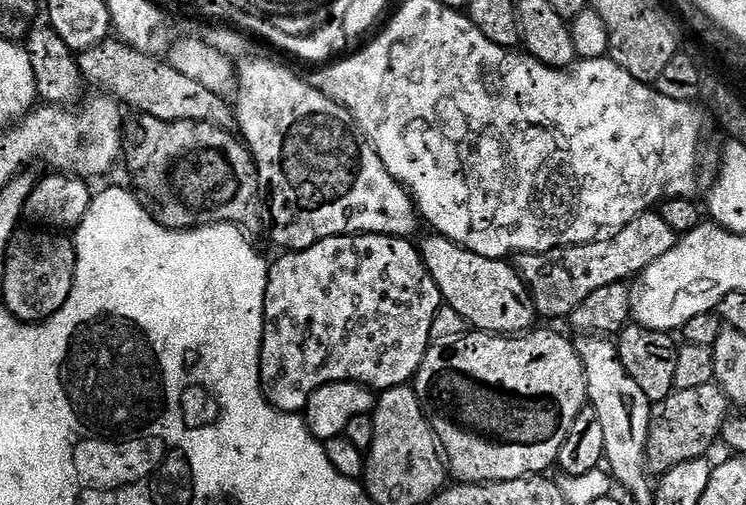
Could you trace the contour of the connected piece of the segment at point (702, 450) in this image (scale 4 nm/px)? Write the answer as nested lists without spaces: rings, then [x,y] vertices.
[[[715,382],[698,386],[694,390],[673,390],[665,400],[655,401],[648,432],[648,461],[651,471],[663,474],[682,462],[707,457],[712,443],[721,439],[724,425],[730,416],[728,408],[730,409],[729,398]]]

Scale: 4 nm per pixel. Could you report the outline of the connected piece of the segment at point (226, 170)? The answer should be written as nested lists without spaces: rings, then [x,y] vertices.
[[[143,114],[137,115],[135,117],[137,120],[127,121],[126,127],[122,132],[122,148],[126,153],[126,160],[128,156],[128,168],[132,171],[132,180],[136,185],[134,185],[135,191],[139,193],[142,197],[143,203],[146,205],[149,212],[152,213],[153,218],[157,222],[159,222],[162,226],[166,226],[167,228],[178,228],[181,230],[187,230],[190,228],[198,228],[206,224],[235,224],[237,226],[243,226],[243,224],[252,224],[256,220],[256,212],[255,208],[260,204],[260,196],[262,197],[262,189],[260,187],[260,177],[256,174],[256,161],[252,159],[252,153],[248,151],[247,147],[239,139],[236,140],[232,137],[233,133],[231,131],[225,130],[223,128],[219,128],[218,126],[214,126],[213,124],[203,124],[201,120],[159,120],[158,118],[154,118],[153,116],[145,116]]]

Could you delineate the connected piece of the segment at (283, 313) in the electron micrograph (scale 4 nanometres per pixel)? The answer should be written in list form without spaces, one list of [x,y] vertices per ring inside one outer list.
[[[349,234],[347,236],[331,236],[325,240],[319,240],[314,246],[304,248],[301,252],[289,251],[288,256],[281,258],[277,264],[271,265],[268,273],[268,285],[266,286],[266,298],[264,299],[264,341],[260,347],[260,389],[264,391],[264,398],[267,403],[271,404],[277,412],[295,412],[297,414],[303,413],[308,407],[308,400],[311,395],[320,387],[324,387],[330,383],[346,383],[352,381],[355,384],[365,385],[372,390],[387,390],[390,388],[398,388],[407,385],[409,381],[415,377],[416,371],[422,366],[424,356],[427,354],[430,345],[433,343],[431,338],[431,327],[434,325],[434,318],[438,314],[441,305],[442,297],[438,286],[434,282],[434,278],[428,273],[428,268],[424,265],[424,258],[420,255],[419,247],[408,238],[401,238],[399,236],[377,236],[375,234]]]

